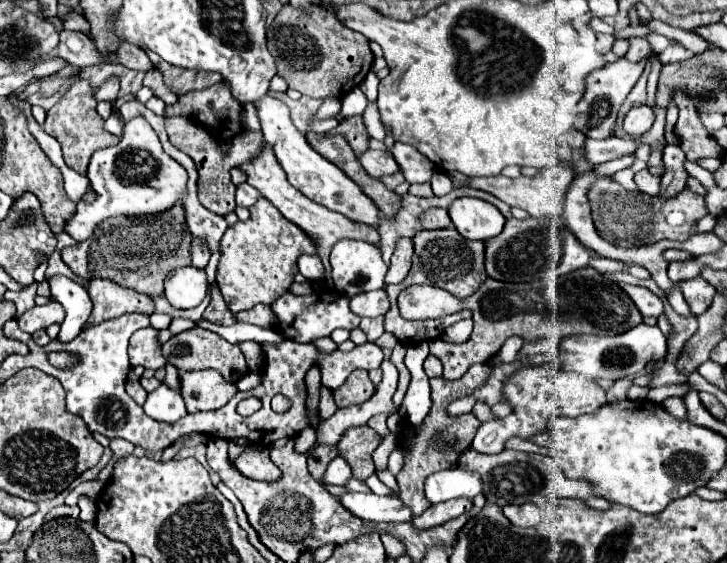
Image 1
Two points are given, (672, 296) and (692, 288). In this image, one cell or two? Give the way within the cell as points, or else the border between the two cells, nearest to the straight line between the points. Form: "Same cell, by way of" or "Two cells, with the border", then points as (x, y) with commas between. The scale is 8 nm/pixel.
Two cells, with the border (678, 284), (686, 304), (698, 316)

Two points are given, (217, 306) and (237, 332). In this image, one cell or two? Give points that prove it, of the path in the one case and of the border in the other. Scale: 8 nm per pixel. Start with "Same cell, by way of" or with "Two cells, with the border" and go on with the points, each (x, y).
Two cells, with the border (202, 318), (205, 321), (215, 324), (216, 326), (223, 327), (230, 327), (231, 325), (234, 325), (237, 322)

